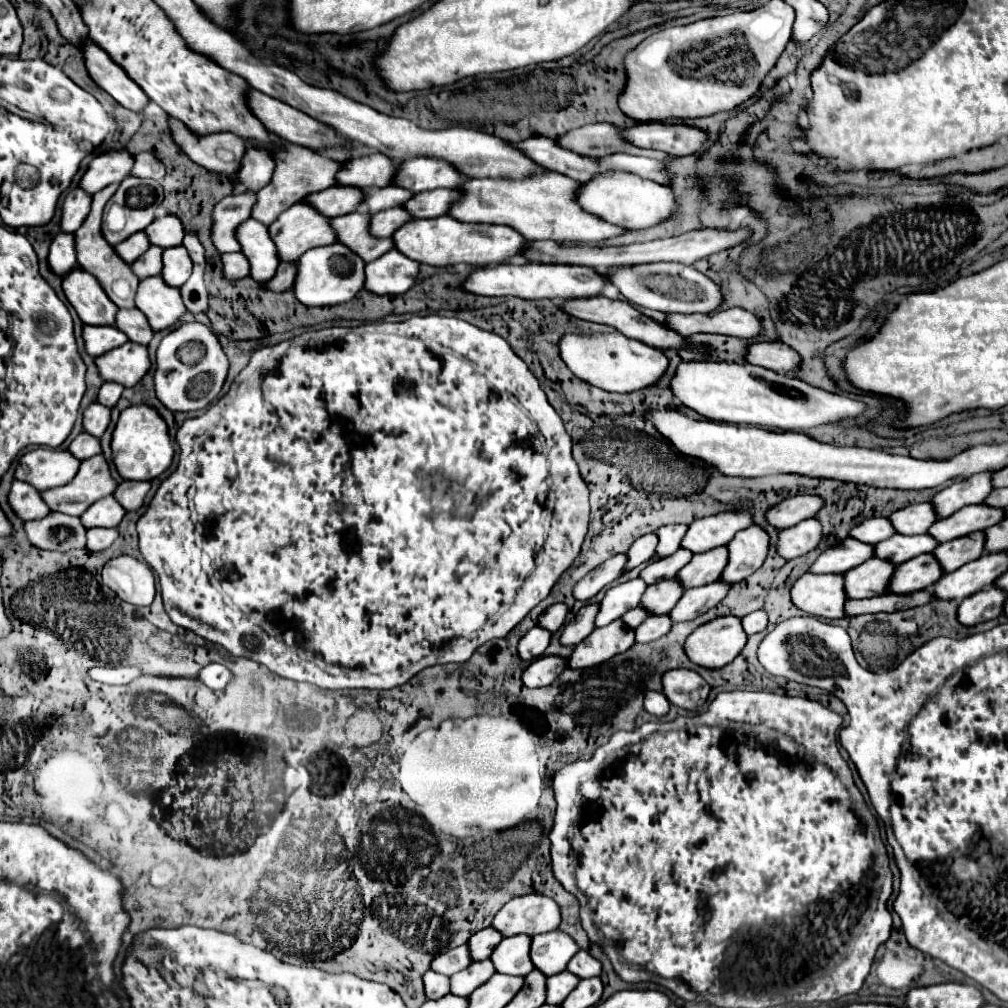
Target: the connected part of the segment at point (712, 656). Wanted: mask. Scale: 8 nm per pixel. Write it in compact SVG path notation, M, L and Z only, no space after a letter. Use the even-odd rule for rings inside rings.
M734 615L716 617L696 631L684 643L688 659L706 669L720 669L732 663L746 645L746 633Z

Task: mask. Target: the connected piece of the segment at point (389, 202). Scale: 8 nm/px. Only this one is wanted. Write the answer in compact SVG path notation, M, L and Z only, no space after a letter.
M388 185L388 187L382 187L382 189L366 189L364 191L364 205L366 205L366 211L370 215L378 213L378 211L384 211L384 209L392 209L392 207L400 207L404 201L408 201L414 193L402 189L402 187L396 187L396 185Z

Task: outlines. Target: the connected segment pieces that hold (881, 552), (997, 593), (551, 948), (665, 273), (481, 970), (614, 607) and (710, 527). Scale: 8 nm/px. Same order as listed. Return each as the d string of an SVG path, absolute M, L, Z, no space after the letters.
M894 535L886 541L880 541L874 545L874 557L886 559L892 565L900 565L902 561L908 561L910 557L916 557L920 553L930 553L934 547L938 547L938 541L930 535Z
M990 585L986 589L980 589L978 593L966 597L960 605L958 605L958 621L966 627L996 619L1002 615L1004 609L1004 601L1006 601L1006 593L1002 593L1002 589Z
M558 929L552 933L544 933L532 939L530 943L530 961L534 969L546 973L546 977L562 973L578 951L578 945L570 939L570 935L560 933Z
M648 263L636 267L610 269L604 273L604 277L624 295L626 301L662 313L712 313L722 303L720 287L706 275L696 271L692 265Z
M490 959L474 961L464 971L458 971L450 977L450 993L458 997L468 997L474 989L484 985L492 975L494 967L490 965Z
M640 577L620 583L616 587L610 587L606 591L604 599L600 601L600 611L594 617L594 625L604 627L604 625L610 625L612 621L620 619L622 613L634 609L634 605L640 603L640 597L644 591L646 591L646 583Z
M730 511L704 517L688 527L682 539L682 547L690 549L692 553L706 553L710 549L728 545L732 537L748 525L752 525L752 519L746 511Z

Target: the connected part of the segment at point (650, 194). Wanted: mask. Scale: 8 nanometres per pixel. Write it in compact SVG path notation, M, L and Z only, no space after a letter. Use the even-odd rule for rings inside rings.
M610 171L610 173L600 173L598 177L592 177L588 183L578 187L576 201L586 213L604 217L604 221L610 221L610 213L612 213L610 223L622 229L652 227L656 223L666 221L676 209L676 199L666 185L658 185L650 179L642 179L626 171Z

